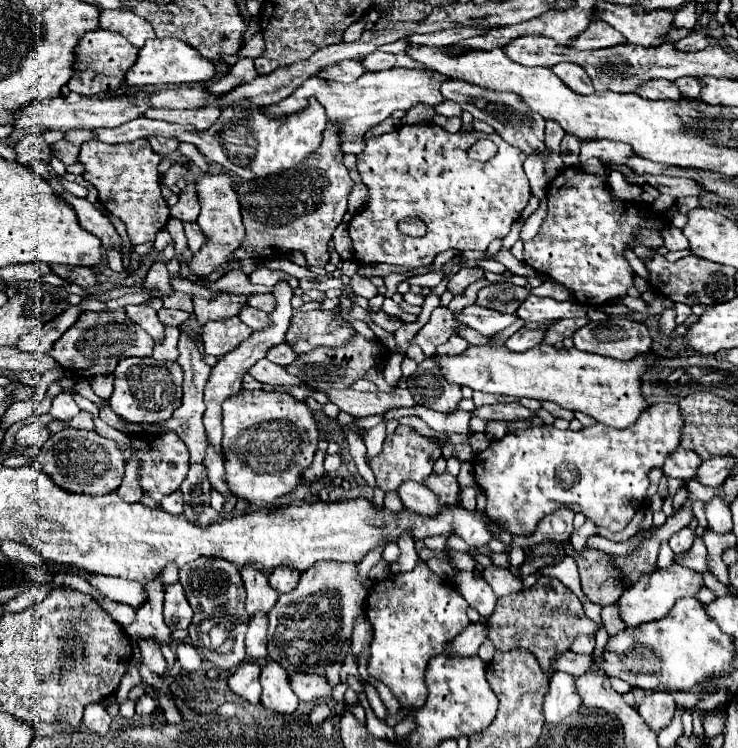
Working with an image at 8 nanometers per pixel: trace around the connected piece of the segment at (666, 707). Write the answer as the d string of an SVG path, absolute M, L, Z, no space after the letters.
M654 692L640 700L638 714L652 732L664 730L676 712L676 702L670 692Z

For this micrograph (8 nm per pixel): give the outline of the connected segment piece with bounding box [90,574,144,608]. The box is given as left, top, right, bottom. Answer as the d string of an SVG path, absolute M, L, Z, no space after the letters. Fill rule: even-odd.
M98 574L98 576L90 576L90 584L96 586L100 592L104 592L110 600L124 602L134 608L138 608L142 604L140 598L144 598L144 594L138 594L142 592L140 582L128 582L122 578L108 578L108 576Z

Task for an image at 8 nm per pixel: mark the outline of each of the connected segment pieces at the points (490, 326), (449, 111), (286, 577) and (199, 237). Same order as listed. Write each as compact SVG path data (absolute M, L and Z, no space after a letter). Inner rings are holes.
M476 304L464 308L460 314L456 314L456 318L464 320L464 324L478 330L482 336L494 336L518 320L516 314L502 314L488 308L478 308Z
M444 100L438 108L434 108L436 110L436 114L440 114L440 116L460 116L462 114L462 108L458 106L458 104L454 104L454 102L450 102L450 100Z
M274 568L274 572L270 574L268 580L270 580L272 588L276 588L280 594L284 594L284 592L290 592L298 584L300 574L290 568Z
M190 226L190 228L186 230L186 238L188 238L188 248L190 248L194 254L200 252L200 248L206 244L206 238L204 238L202 230L196 228L196 226Z

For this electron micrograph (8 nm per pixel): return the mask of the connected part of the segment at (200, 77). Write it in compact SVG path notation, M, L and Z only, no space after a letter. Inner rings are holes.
M154 38L148 40L138 54L138 60L134 68L126 72L126 84L128 86L160 86L160 84L194 84L194 82L206 82L212 80L216 74L216 68L210 60L206 60L198 50L190 48L182 40L176 38Z

